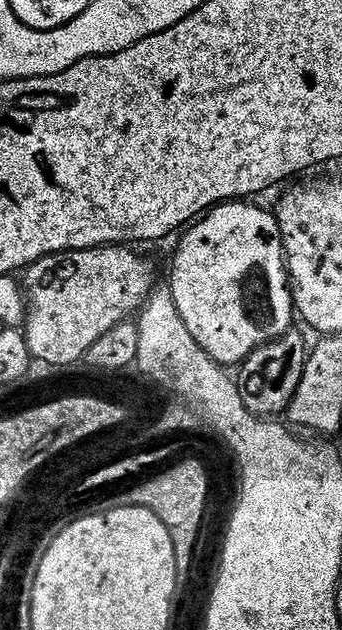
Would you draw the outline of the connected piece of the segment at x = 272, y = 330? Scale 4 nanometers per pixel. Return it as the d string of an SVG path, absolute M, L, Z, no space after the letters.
M232 200L200 217L182 235L169 279L185 328L204 352L224 364L242 363L272 336L283 336L289 329L287 318L267 318L267 310L275 306L271 298L292 295L279 219L251 204Z

